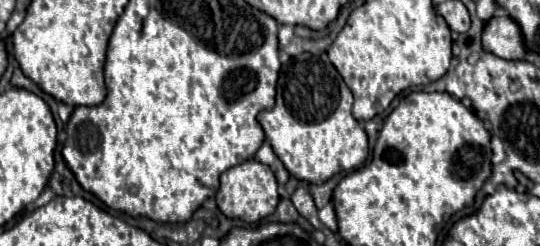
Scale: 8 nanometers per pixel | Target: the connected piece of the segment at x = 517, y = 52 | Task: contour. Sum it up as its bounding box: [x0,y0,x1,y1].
[482,17,524,59]

